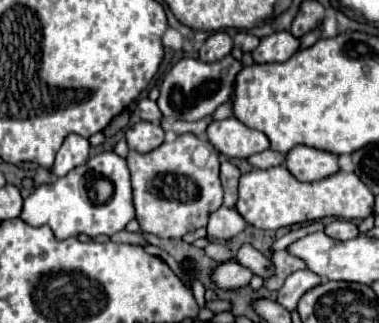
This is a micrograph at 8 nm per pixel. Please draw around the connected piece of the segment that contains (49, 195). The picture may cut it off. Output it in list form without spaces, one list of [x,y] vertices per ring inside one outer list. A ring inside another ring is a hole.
[[[104,151],[96,157],[92,157],[84,167],[80,165],[80,167],[72,169],[68,175],[56,179],[54,183],[36,187],[30,193],[30,197],[24,201],[20,219],[34,227],[48,225],[58,239],[68,239],[70,235],[76,237],[80,233],[86,233],[90,237],[98,237],[98,235],[110,237],[110,235],[122,231],[128,225],[128,221],[134,219],[130,173],[126,167],[126,159],[118,157],[114,151]],[[92,173],[96,177],[104,177],[104,179],[112,181],[112,185],[114,185],[114,193],[104,205],[96,205],[90,197],[86,175],[92,175]]]

